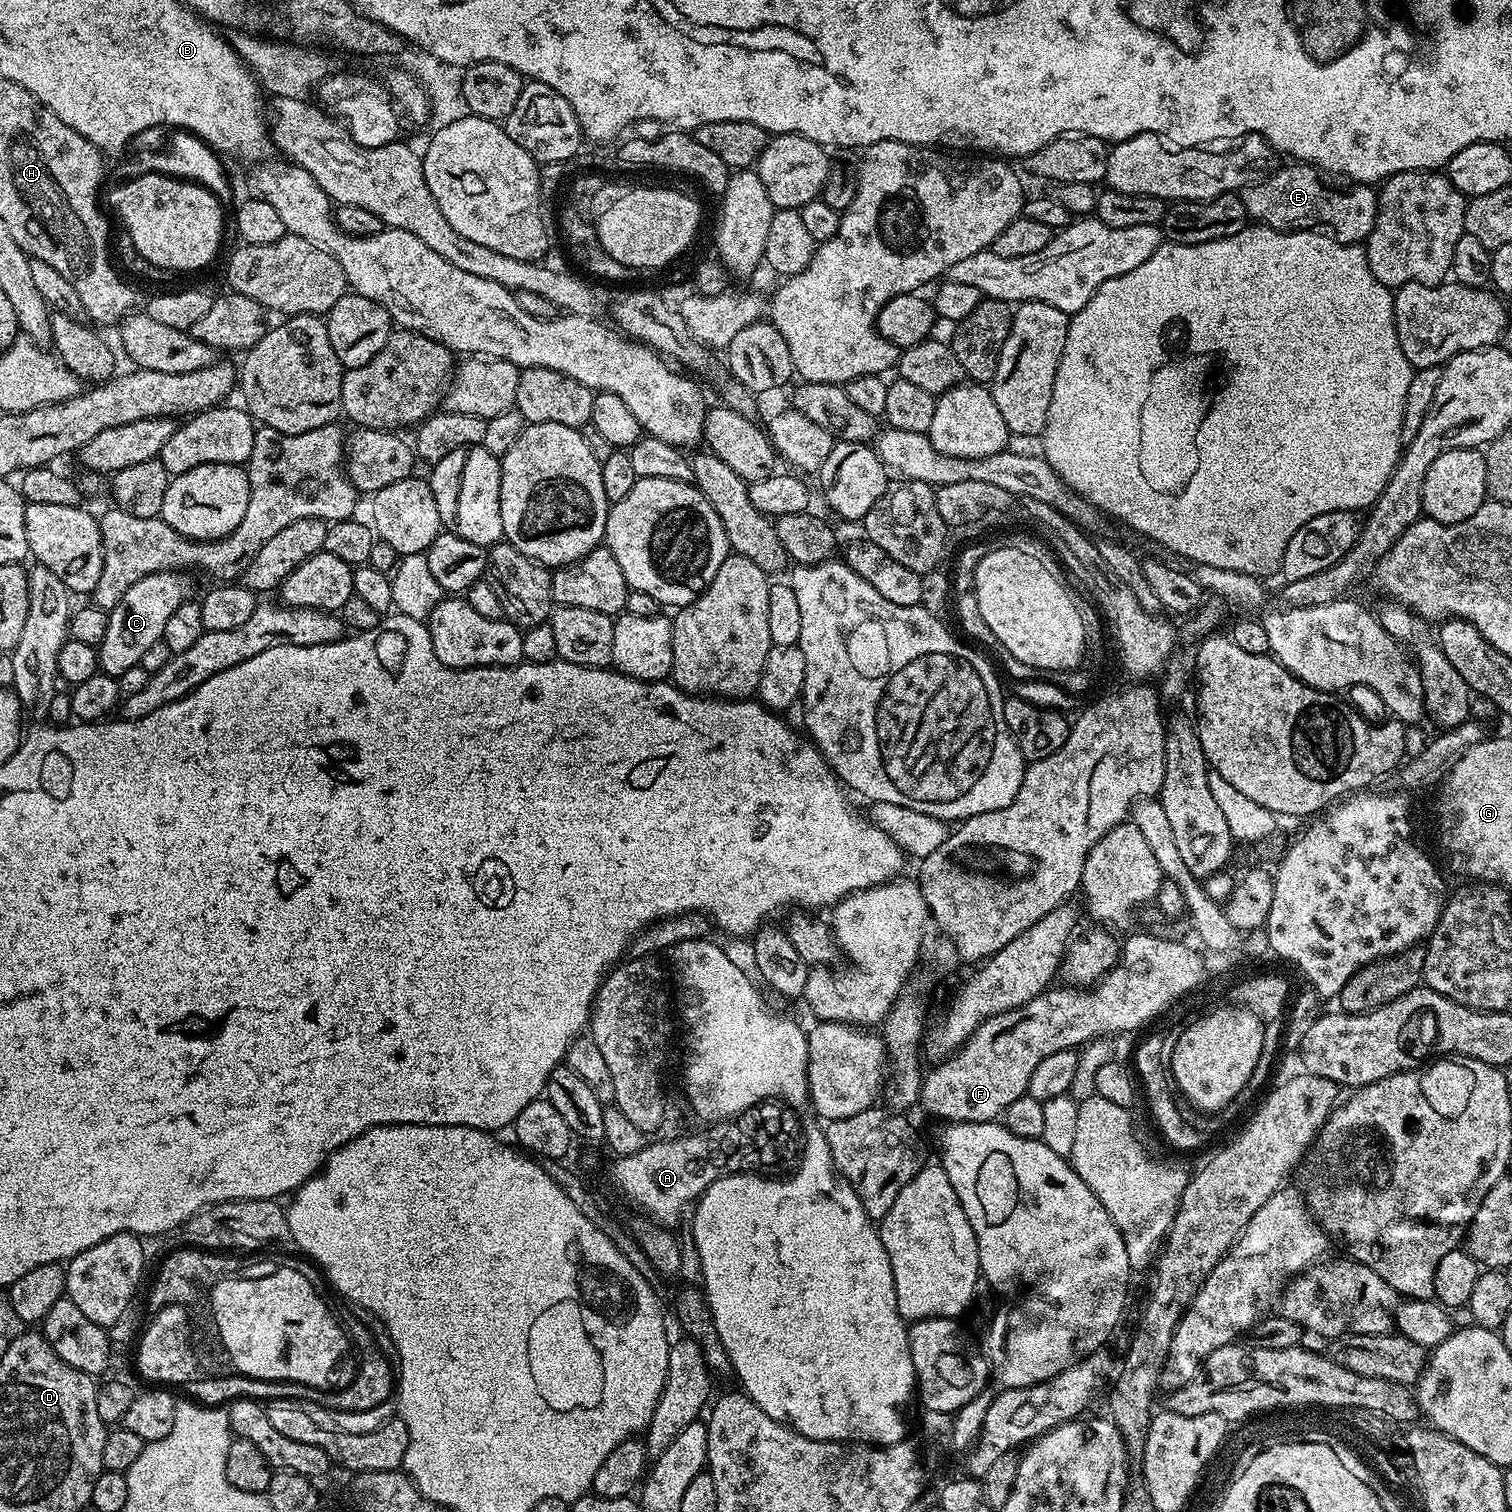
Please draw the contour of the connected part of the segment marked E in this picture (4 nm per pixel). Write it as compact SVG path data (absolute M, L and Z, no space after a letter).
M1288 162L1285 168L1277 167L1263 180L1247 184L1238 195L1249 217L1265 228L1311 230L1321 232L1324 236L1333 236L1343 244L1363 245L1370 230L1374 230L1378 210L1377 189L1370 184L1348 182L1345 183L1344 192L1339 192L1323 178L1311 164Z

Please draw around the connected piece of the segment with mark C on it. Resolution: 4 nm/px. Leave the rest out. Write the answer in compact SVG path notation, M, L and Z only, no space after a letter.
M156 572L142 578L142 582L134 582L134 586L122 594L120 601L108 612L106 634L98 646L99 671L118 678L126 670L139 665L142 654L146 654L149 646L164 639L170 614L174 614L174 610L189 599L188 582L183 576L180 572Z

